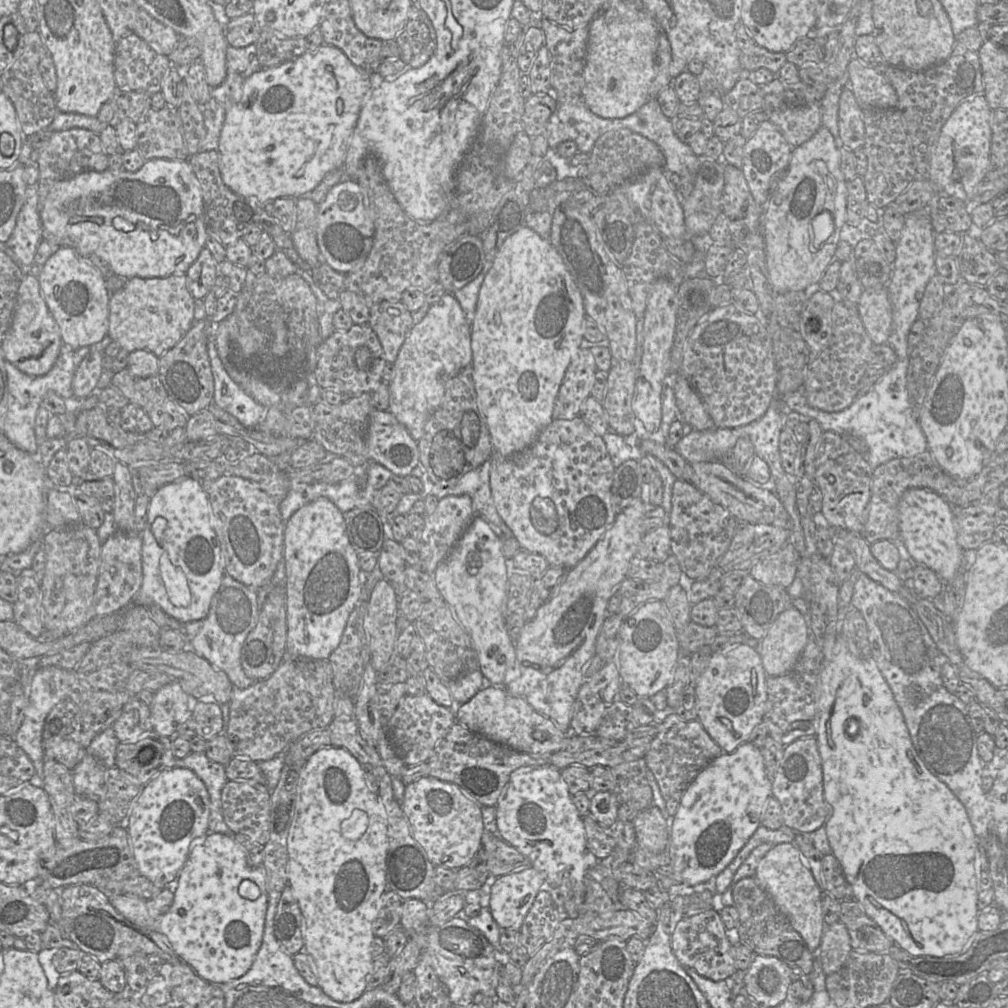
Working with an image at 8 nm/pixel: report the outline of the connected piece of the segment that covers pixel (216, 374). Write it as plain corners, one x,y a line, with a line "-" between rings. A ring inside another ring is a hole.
209,335
207,352
214,379
213,403
234,416
244,427
256,428
266,419
268,408
256,402
231,379
218,355
212,335

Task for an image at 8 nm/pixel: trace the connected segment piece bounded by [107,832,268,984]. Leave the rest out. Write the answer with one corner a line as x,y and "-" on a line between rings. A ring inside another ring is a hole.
208,832
204,837
203,839
201,839
199,842
197,842
190,850
190,853
189,853
189,856
188,856
188,859
185,863
185,865
183,866
183,868
181,869
178,877
177,877
177,880
169,883
168,885
166,885
165,887
168,887
171,891
173,891
173,894
174,894
174,900
173,900
173,903
169,909
168,912
166,912
165,914
162,914
162,915
158,915
158,916
151,916
149,911
148,911
148,908
147,908
147,905
146,905
146,900
143,899
143,898
140,898
140,897
136,897
136,896
133,896
133,895
126,895
126,894
119,894
119,895
107,895
107,896
112,896
111,899
109,899
111,905
119,912
121,913
125,918
127,918
130,922
132,922
133,924
137,925
137,926
140,926
140,927
143,927
143,928
146,928
146,929
150,929
150,930
154,930
154,931
157,931
163,935
166,936
171,948
174,950
174,952
177,954
177,956
180,958
181,961
185,962
187,965
189,965
195,972
198,976
200,976
202,979
204,979
205,981
209,982
209,983
212,983
212,984
222,984
222,983
225,983
225,982
228,982
230,980
233,980
233,979
237,979
241,976
243,976
249,969
250,967
252,966
255,958
256,958
256,955
259,951
259,948
262,944
262,940
263,940
263,934
264,934
264,928
265,928
265,919
266,919
266,912
267,912
267,905
268,905
268,893
267,893
267,884
266,884
266,874
264,872
264,869
259,866
259,867
252,867
248,864
248,861
247,861
247,857
246,857
246,851
245,849
234,839
233,835
226,835
226,834
221,834
221,833
213,833
213,832

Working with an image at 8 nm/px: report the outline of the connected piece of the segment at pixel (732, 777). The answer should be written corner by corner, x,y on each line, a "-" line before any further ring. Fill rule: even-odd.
749,741
731,753
723,752
689,784
676,814
671,818
669,853
674,871
684,883
705,883
723,871
761,825
766,802
771,794
771,782
766,772
761,748

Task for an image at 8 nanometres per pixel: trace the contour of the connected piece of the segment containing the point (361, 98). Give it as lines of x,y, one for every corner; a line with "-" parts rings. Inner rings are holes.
323,44
316,50
307,50
301,56
271,68
262,68
248,77
242,87
242,96
233,104
225,115
221,130
218,153
219,169
224,184
234,193
254,199
258,204
266,204
277,198
299,198
312,191
330,171
342,168
348,144
359,118
361,108
373,89
370,75
360,71
349,58
337,47

